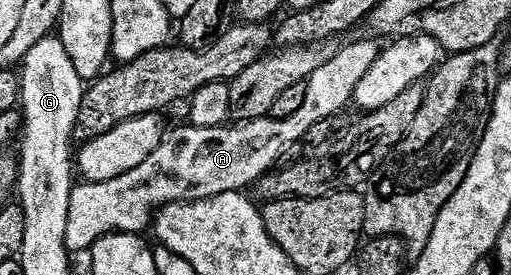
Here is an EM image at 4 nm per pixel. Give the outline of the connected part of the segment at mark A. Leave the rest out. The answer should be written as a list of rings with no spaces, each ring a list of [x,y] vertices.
[[[353,41],[350,45],[342,44],[337,54],[319,67],[315,75],[311,75],[305,82],[307,87],[307,99],[303,99],[303,107],[295,111],[287,119],[275,119],[272,115],[260,117],[254,121],[242,121],[230,124],[228,127],[209,128],[207,126],[193,126],[190,123],[183,124],[182,129],[171,128],[164,134],[158,149],[150,154],[139,167],[119,175],[118,178],[106,182],[91,182],[74,184],[71,191],[71,203],[67,215],[67,233],[65,235],[65,248],[74,254],[92,250],[93,244],[106,237],[108,233],[136,233],[144,234],[150,228],[151,222],[157,212],[165,205],[173,205],[176,201],[202,201],[218,197],[224,193],[239,193],[256,186],[257,180],[264,173],[270,172],[278,164],[277,161],[293,144],[304,142],[307,131],[315,127],[315,123],[333,121],[336,113],[344,111],[351,105],[355,91],[359,87],[363,75],[371,71],[379,52],[379,45],[373,41]]]

